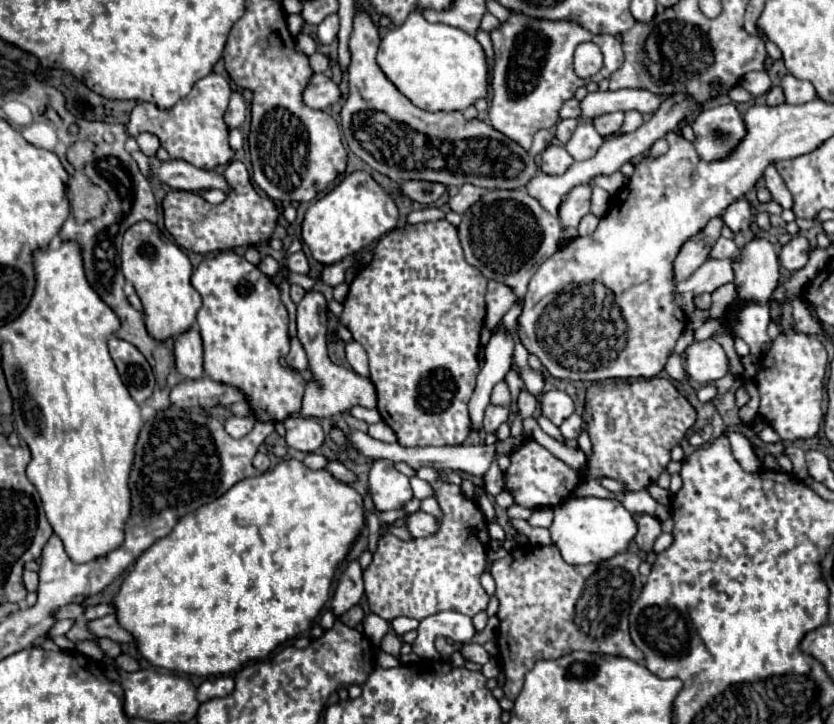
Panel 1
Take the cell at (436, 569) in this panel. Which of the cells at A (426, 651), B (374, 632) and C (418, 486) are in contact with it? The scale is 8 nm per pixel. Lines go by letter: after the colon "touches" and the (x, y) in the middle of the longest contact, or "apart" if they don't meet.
A: touches (447, 610)
B: touches (378, 615)
C: touches (428, 483)

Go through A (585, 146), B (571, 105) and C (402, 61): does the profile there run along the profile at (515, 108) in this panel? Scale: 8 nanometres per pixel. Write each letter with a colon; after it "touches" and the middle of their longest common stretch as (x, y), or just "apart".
A: apart
B: touches (562, 104)
C: touches (488, 80)

